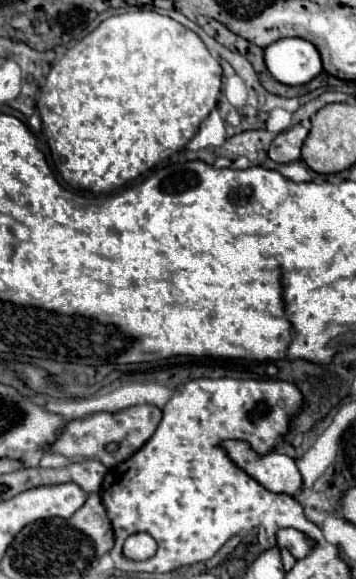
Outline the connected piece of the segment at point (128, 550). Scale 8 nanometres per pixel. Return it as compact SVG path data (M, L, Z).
M134 533L124 541L124 555L134 561L144 561L150 559L156 553L156 541L148 533Z

